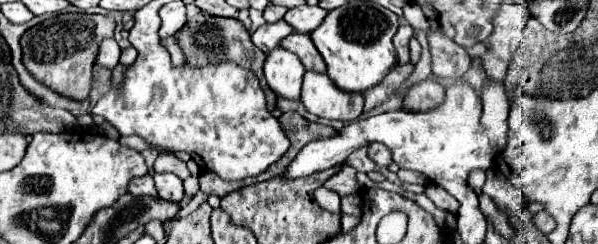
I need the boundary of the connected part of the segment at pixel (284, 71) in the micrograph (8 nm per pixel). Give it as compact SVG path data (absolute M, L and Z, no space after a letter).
M273 48L265 60L265 78L269 88L283 98L299 100L301 96L301 80L305 68L301 60L285 48Z

